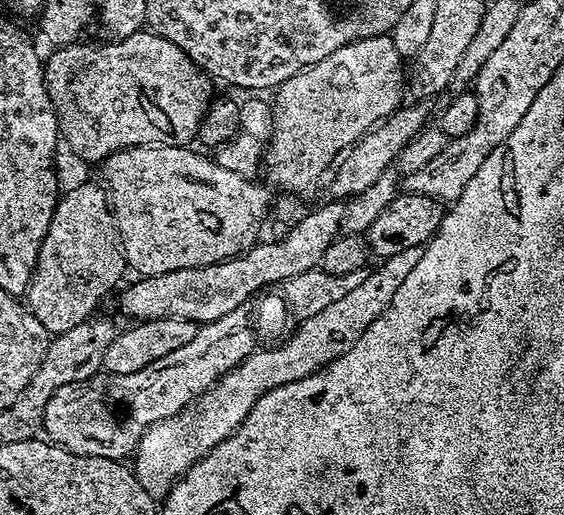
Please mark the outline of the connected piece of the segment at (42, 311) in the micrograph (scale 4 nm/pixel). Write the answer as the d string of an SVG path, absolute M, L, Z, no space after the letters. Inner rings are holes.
M100 183L77 184L66 196L64 193L55 206L51 226L47 226L47 238L43 238L43 246L29 283L27 307L51 334L66 332L98 311L97 303L120 282L124 272L127 272L127 265L125 253L121 250L121 235L117 233L117 223L113 221L104 187Z

